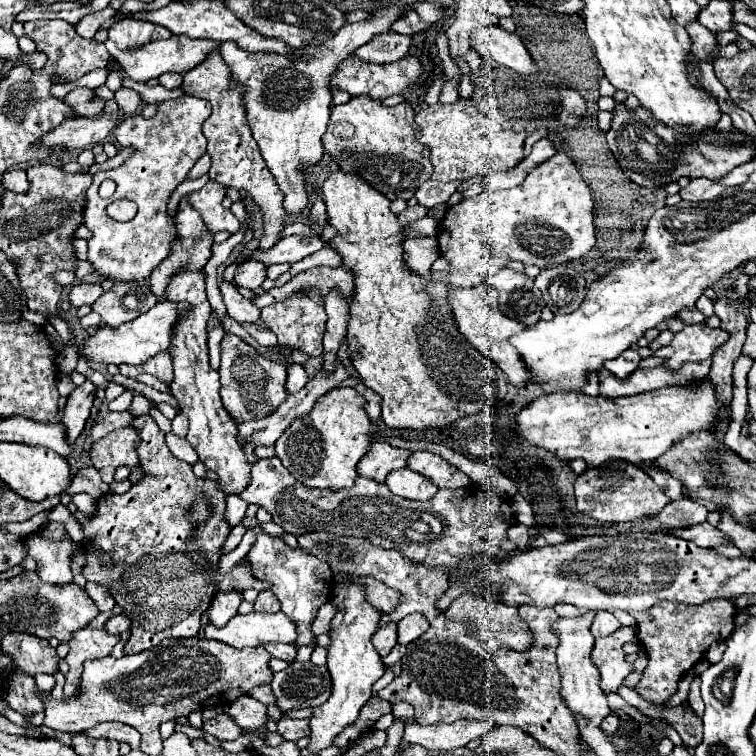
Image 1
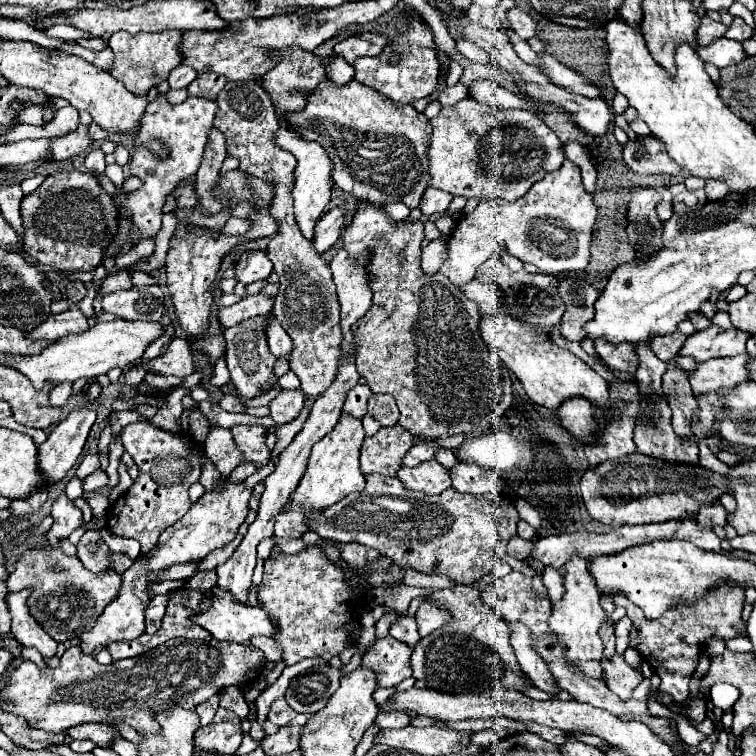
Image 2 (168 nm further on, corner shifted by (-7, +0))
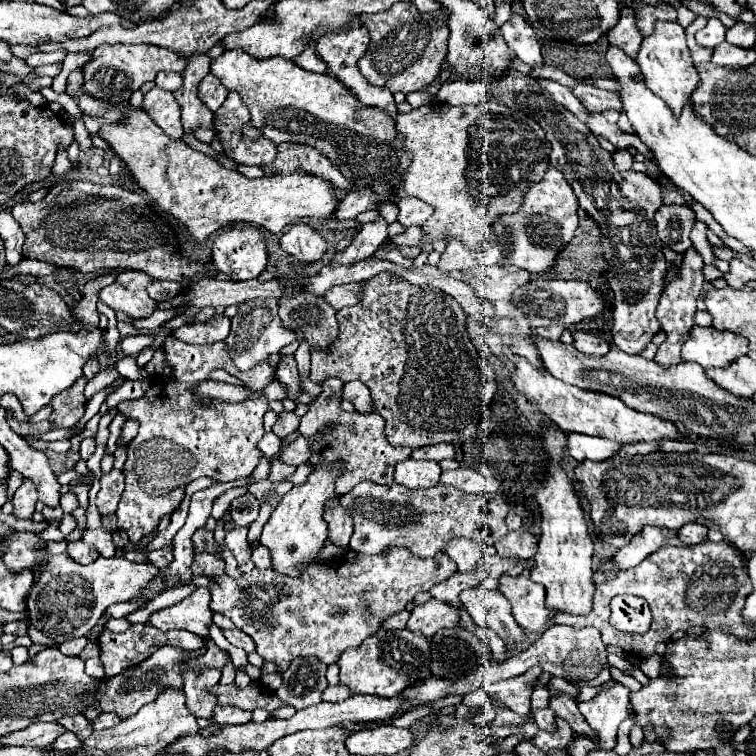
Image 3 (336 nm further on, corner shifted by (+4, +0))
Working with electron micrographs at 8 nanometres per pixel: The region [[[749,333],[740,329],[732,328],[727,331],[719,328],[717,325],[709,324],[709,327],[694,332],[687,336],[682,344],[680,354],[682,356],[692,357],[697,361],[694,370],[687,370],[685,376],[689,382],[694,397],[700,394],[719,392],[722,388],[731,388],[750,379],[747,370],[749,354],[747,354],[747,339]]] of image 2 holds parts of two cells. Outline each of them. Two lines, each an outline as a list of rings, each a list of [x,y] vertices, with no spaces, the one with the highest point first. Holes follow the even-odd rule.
[[[709,324],[708,328],[687,336],[679,355],[692,357],[697,363],[713,358],[744,355],[747,354],[748,335],[740,329],[724,331],[717,325]]]
[[[749,354],[713,358],[697,363],[694,370],[687,370],[685,376],[694,397],[719,392],[719,389],[735,387],[749,380],[748,358]]]

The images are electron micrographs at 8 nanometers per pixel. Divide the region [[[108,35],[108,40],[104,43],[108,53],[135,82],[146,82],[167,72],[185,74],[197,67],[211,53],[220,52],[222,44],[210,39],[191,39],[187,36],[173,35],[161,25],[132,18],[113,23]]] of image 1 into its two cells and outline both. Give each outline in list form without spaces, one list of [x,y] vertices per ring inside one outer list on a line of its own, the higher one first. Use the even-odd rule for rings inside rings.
[[[125,18],[113,23],[108,30],[108,40],[115,42],[119,50],[129,50],[148,45],[152,41],[169,39],[171,33],[150,21]]]
[[[171,35],[169,39],[152,41],[148,45],[135,47],[129,50],[119,50],[115,42],[107,40],[105,43],[108,53],[116,59],[124,73],[135,82],[146,82],[151,78],[158,78],[167,72],[185,74],[200,64],[213,52],[220,52],[220,41],[210,39],[191,39],[182,35]]]

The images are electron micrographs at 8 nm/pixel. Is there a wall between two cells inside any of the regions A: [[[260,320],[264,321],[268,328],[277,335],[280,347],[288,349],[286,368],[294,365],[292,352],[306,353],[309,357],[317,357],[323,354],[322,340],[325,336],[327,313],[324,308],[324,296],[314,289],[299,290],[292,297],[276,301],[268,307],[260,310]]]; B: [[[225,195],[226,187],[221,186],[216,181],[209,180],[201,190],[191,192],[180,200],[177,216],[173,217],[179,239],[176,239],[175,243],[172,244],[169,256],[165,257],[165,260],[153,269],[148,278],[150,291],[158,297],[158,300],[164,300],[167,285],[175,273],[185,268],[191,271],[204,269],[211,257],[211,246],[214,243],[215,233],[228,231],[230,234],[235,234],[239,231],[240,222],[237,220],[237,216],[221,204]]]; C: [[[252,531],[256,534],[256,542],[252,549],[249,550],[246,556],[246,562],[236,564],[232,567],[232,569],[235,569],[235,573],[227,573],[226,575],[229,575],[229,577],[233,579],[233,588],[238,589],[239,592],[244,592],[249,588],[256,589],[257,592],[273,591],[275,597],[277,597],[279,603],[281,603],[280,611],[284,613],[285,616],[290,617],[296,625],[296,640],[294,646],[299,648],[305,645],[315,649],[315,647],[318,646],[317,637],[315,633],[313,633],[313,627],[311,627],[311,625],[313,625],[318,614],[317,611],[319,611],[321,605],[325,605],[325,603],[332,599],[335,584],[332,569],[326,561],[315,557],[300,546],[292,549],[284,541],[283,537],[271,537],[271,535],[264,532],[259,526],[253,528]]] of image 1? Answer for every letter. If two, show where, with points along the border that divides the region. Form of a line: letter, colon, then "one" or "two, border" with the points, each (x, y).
A: one
B: two, border (189, 195), (189, 203), (199, 213), (206, 229), (213, 234)
C: two, border (246, 561), (249, 563), (250, 573), (263, 580), (270, 589)

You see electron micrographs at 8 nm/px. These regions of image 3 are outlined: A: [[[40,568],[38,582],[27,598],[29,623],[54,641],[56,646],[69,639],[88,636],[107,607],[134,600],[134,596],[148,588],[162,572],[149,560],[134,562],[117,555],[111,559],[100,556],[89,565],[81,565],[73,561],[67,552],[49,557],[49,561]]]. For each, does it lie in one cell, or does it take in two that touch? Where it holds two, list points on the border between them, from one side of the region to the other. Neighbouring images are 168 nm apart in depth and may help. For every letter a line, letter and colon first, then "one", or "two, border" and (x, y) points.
A: one

